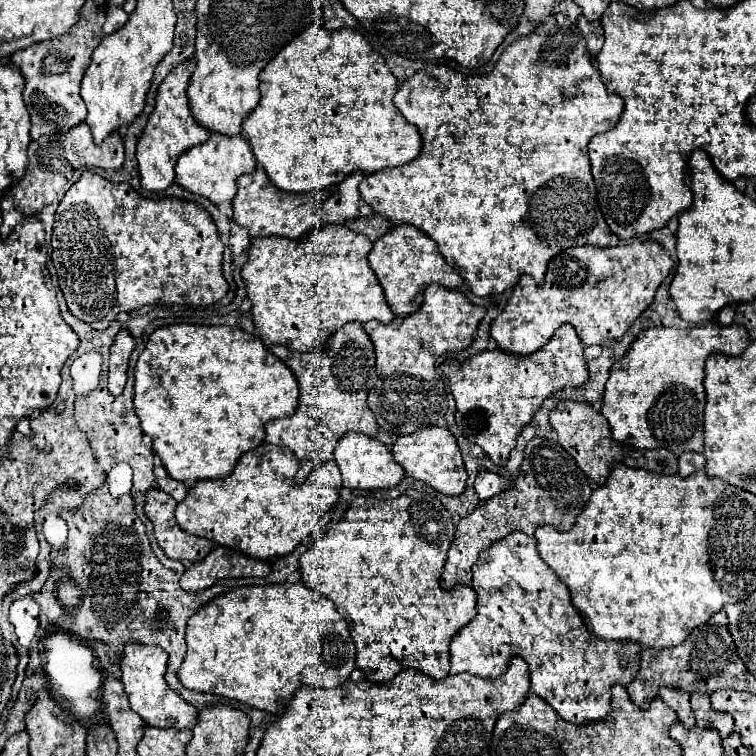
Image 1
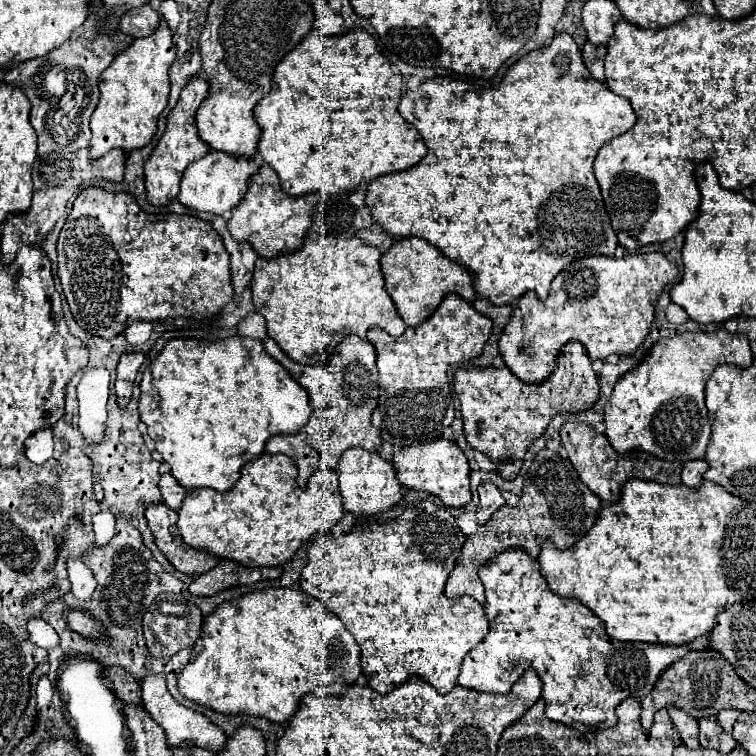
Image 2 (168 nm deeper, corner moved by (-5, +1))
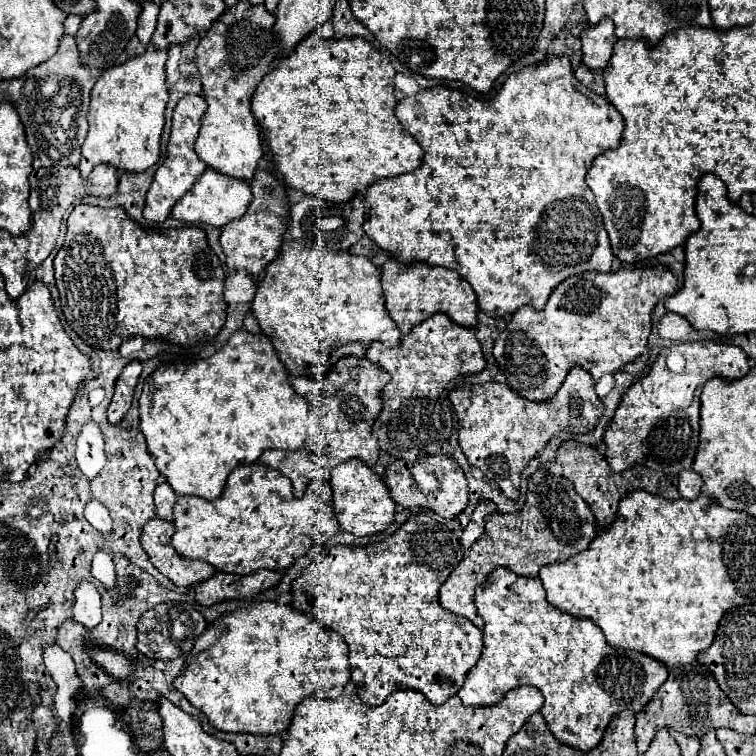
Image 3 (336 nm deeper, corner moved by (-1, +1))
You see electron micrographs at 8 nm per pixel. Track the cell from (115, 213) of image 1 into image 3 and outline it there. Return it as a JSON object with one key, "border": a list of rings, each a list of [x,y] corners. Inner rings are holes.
{"border":[[[78,204],[72,214],[68,216],[68,228],[66,228],[66,236],[64,236],[64,244],[60,248],[60,300],[62,300],[62,312],[68,320],[68,324],[72,326],[72,330],[92,348],[104,348],[104,350],[118,350],[120,344],[130,338],[130,336],[144,336],[144,338],[168,338],[176,344],[182,346],[194,346],[198,342],[208,342],[210,338],[214,338],[224,320],[226,320],[226,302],[222,296],[224,290],[224,268],[218,260],[216,254],[210,252],[210,246],[206,242],[206,232],[202,228],[196,226],[184,226],[184,228],[168,228],[166,232],[150,232],[146,228],[142,228],[136,220],[132,220],[124,208],[102,208],[102,206],[90,206],[90,204]]]}

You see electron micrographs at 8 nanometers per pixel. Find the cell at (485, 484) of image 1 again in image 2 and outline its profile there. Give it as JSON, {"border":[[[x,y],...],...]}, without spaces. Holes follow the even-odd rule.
{"border":[[[492,482],[480,484],[478,494],[480,494],[480,504],[478,504],[480,512],[488,512],[488,516],[492,516],[502,506],[502,494]]]}

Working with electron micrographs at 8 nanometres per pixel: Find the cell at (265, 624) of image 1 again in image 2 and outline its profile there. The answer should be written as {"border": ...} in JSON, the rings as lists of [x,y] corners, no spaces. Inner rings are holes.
{"border":[[[266,588],[218,606],[202,626],[194,652],[178,676],[178,690],[188,700],[218,714],[252,714],[270,722],[286,722],[308,692],[342,696],[360,676],[360,648],[340,618],[330,614],[314,596],[292,588]]]}

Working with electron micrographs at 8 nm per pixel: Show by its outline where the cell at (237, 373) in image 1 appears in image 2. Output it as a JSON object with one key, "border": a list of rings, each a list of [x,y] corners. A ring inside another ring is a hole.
{"border":[[[230,336],[230,338],[218,340],[218,342],[198,342],[198,340],[180,340],[180,338],[178,340],[170,340],[162,348],[162,352],[156,356],[156,360],[150,364],[150,368],[144,372],[144,378],[140,382],[140,390],[142,390],[140,404],[138,404],[140,420],[148,426],[148,436],[152,438],[156,452],[160,452],[162,460],[170,464],[172,476],[184,488],[212,488],[216,492],[226,492],[240,478],[240,468],[248,460],[254,460],[256,456],[260,456],[264,452],[264,444],[266,444],[266,440],[270,436],[300,432],[302,426],[308,422],[308,418],[312,414],[312,402],[308,400],[308,392],[276,360],[272,360],[272,356],[266,354],[266,350],[264,350],[260,340],[244,338],[244,336]]]}

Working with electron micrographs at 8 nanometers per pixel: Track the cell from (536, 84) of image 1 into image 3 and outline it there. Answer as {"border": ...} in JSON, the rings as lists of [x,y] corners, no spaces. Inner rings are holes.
{"border":[[[554,56],[540,64],[524,66],[514,76],[510,74],[492,100],[478,100],[466,92],[460,92],[460,90],[454,90],[448,86],[434,86],[434,88],[420,90],[418,94],[402,98],[398,102],[396,118],[424,148],[424,158],[422,158],[422,166],[418,166],[416,170],[412,170],[408,174],[392,176],[392,178],[380,178],[380,180],[376,180],[376,184],[370,184],[364,194],[364,208],[366,208],[364,232],[380,248],[388,250],[394,258],[398,258],[404,264],[420,260],[430,266],[444,266],[444,268],[456,270],[474,288],[474,292],[478,296],[478,306],[488,316],[506,316],[524,304],[530,304],[536,310],[542,310],[550,292],[556,288],[556,284],[560,284],[568,276],[574,276],[574,274],[580,274],[586,270],[610,272],[614,254],[610,248],[606,228],[602,224],[602,216],[594,204],[594,194],[588,188],[584,176],[586,176],[592,160],[600,152],[606,152],[608,148],[616,148],[620,144],[624,120],[622,120],[622,114],[606,98],[592,98],[592,92],[574,76],[574,68],[572,68],[568,56]]]}

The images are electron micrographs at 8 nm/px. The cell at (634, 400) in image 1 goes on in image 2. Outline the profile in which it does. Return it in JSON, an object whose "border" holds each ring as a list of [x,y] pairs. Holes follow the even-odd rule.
{"border":[[[718,328],[710,334],[706,332],[686,332],[676,338],[662,338],[658,340],[648,356],[638,364],[636,370],[624,374],[618,384],[614,386],[614,392],[608,400],[604,424],[606,424],[606,436],[612,448],[620,454],[640,450],[648,452],[660,460],[668,462],[688,462],[696,458],[704,458],[706,446],[710,440],[710,422],[708,422],[708,410],[704,406],[704,386],[710,374],[720,364],[734,364],[740,368],[748,368],[752,364],[754,356],[750,352],[750,342],[744,334],[728,334],[724,328]]]}

